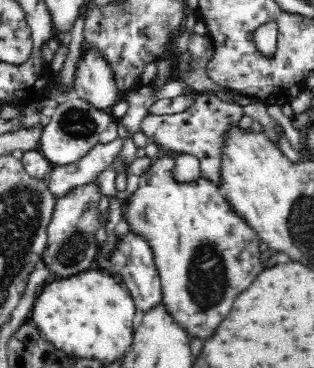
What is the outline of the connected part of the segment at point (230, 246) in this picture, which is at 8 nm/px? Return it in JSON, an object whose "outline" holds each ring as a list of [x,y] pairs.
{"outline":[[[174,153],[156,158],[150,170],[139,176],[137,190],[122,203],[122,219],[126,219],[131,234],[142,235],[150,244],[161,282],[162,306],[190,338],[208,338],[232,310],[234,298],[264,270],[260,260],[261,240],[258,233],[230,209],[222,188],[216,183],[202,176],[193,181],[176,182],[173,177],[176,161]]]}

